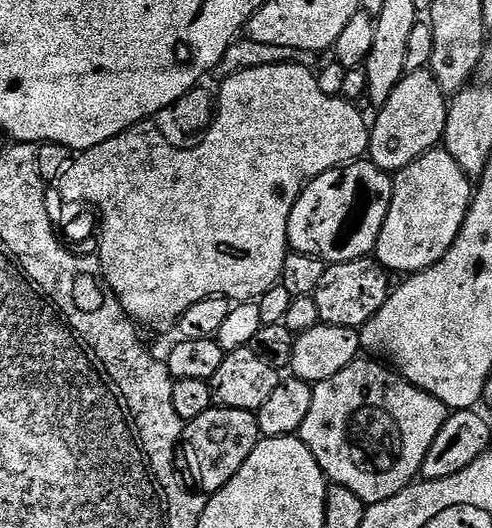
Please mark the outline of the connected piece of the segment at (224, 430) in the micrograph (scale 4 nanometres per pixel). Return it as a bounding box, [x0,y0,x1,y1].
[184,407,259,495]

